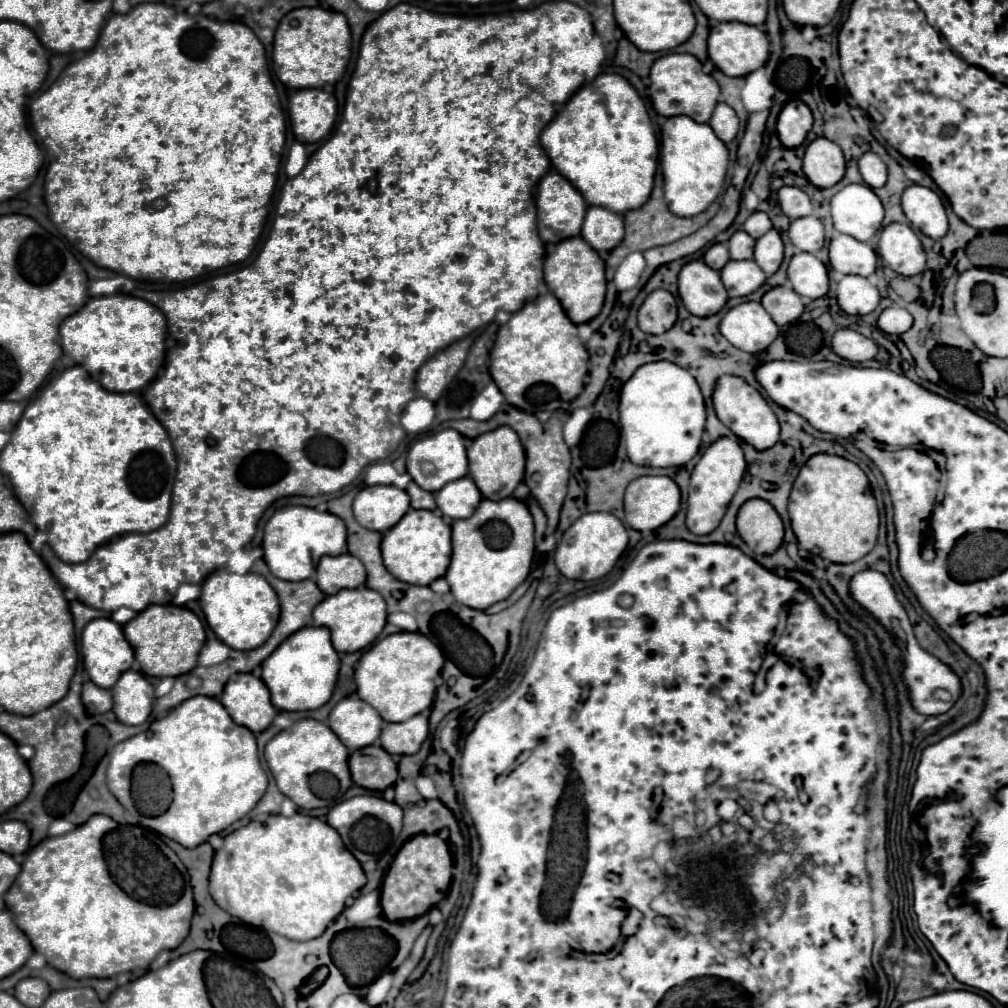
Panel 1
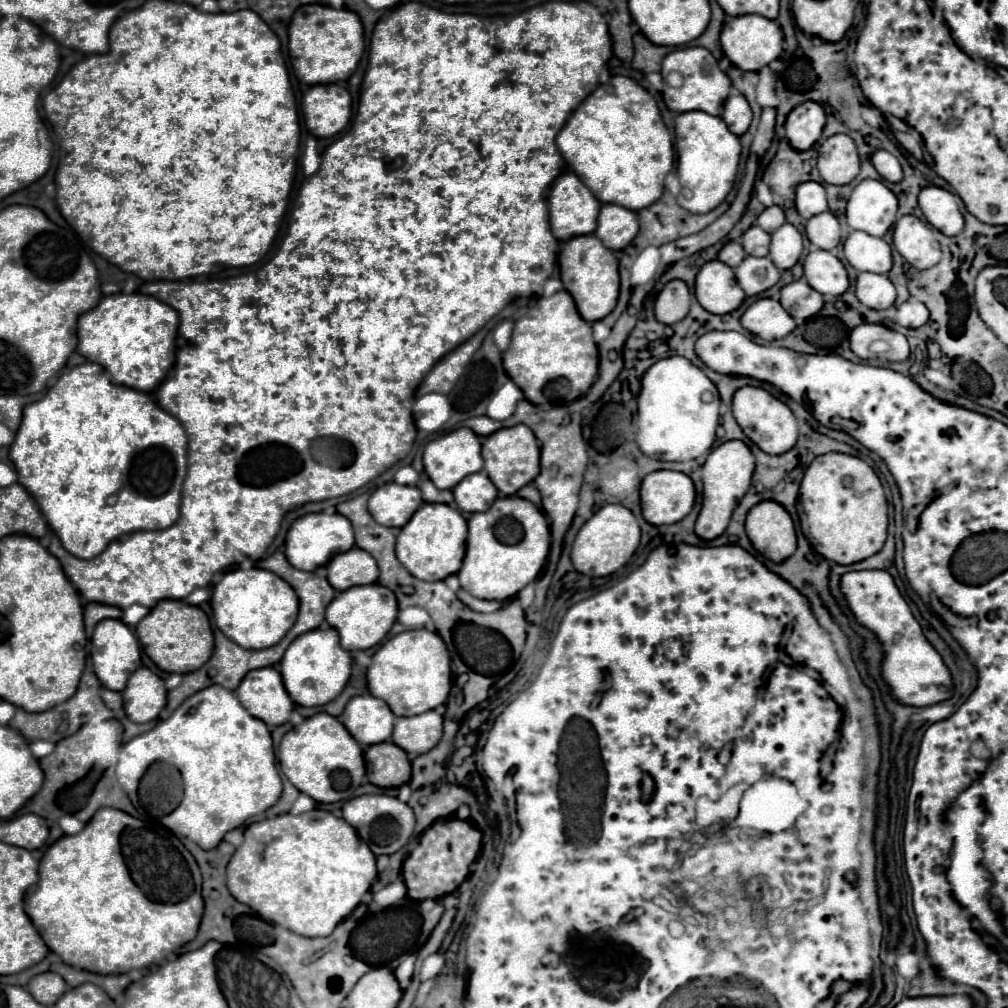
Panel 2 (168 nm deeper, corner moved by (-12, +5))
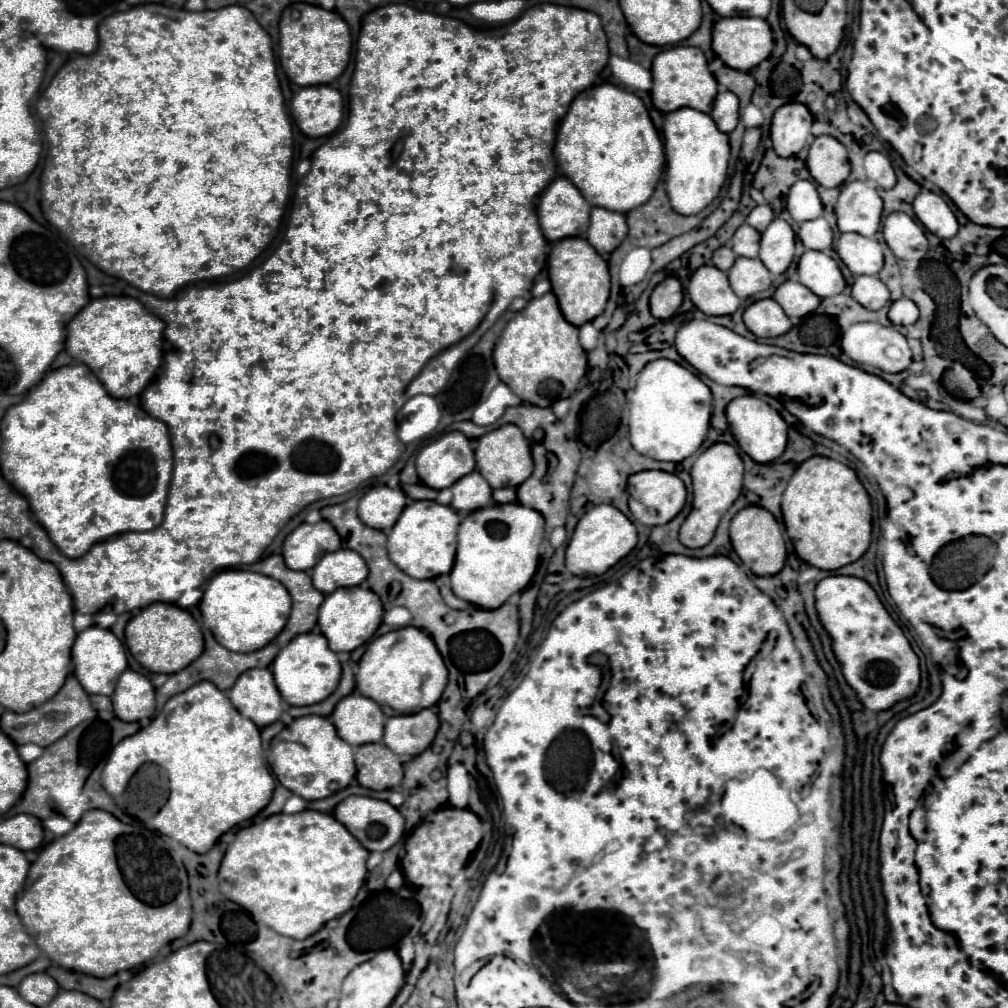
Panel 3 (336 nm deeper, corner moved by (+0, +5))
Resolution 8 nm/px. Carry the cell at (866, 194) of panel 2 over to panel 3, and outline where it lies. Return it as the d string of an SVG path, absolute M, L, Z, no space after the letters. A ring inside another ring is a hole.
M851 181L841 187L841 195L835 205L837 229L841 233L853 231L865 237L873 237L881 227L883 201L877 187L869 181Z

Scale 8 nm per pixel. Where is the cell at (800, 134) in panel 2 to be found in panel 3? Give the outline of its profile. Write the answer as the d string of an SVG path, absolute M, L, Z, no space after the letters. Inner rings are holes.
M785 103L773 115L771 141L773 149L781 157L799 153L809 137L813 115L801 103Z

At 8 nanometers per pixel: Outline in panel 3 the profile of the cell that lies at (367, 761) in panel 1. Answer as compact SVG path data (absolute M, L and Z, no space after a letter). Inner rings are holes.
M381 743L361 745L355 751L357 761L357 781L373 791L383 791L397 787L403 779L403 769L399 757L385 749Z

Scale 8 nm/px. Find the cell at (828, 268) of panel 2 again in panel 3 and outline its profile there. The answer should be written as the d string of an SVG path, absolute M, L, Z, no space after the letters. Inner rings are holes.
M805 251L797 263L799 283L819 297L831 297L845 289L845 279L833 257L821 251Z

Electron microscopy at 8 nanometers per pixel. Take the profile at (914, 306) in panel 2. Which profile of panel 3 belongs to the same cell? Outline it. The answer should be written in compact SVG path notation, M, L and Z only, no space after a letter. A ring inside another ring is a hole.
M901 297L901 299L891 303L891 307L889 307L889 321L893 325L907 327L907 325L913 325L917 319L919 319L919 309L917 309L917 305L911 299Z

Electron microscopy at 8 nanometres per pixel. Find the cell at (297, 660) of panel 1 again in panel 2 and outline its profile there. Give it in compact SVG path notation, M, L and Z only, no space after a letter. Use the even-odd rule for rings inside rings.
M319 627L297 637L285 651L279 665L285 689L291 695L291 699L303 707L321 707L333 701L343 691L351 675L353 659L351 653L339 645L339 635L335 629Z

